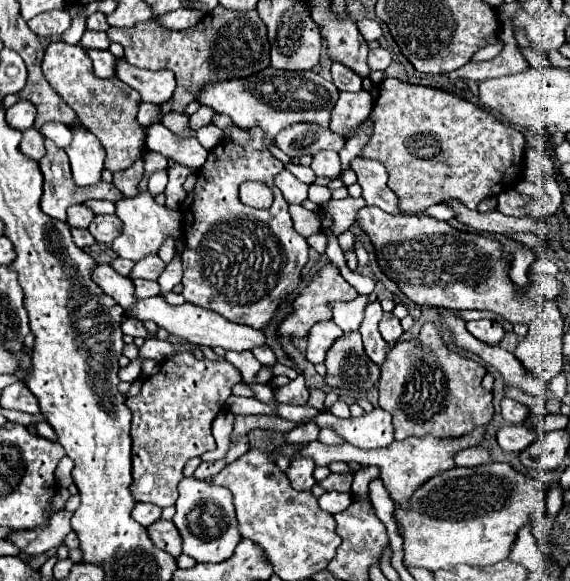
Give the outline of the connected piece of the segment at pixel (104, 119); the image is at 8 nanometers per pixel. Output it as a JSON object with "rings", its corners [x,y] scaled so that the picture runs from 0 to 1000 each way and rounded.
{"rings":[[[111,71],[86,74],[86,81],[79,84],[75,129],[86,139],[86,146],[104,160],[104,167],[111,167],[111,174],[118,174],[118,181],[125,181],[125,188],[139,198],[142,212],[153,215],[153,222],[184,253],[184,291],[202,298],[230,287],[254,246],[254,222],[237,205],[240,177],[247,174],[244,160],[216,146],[216,139],[209,139],[205,133],[195,139],[195,153],[184,153],[188,139],[170,136],[163,129],[163,112],[153,88],[139,77],[121,77]]]}

